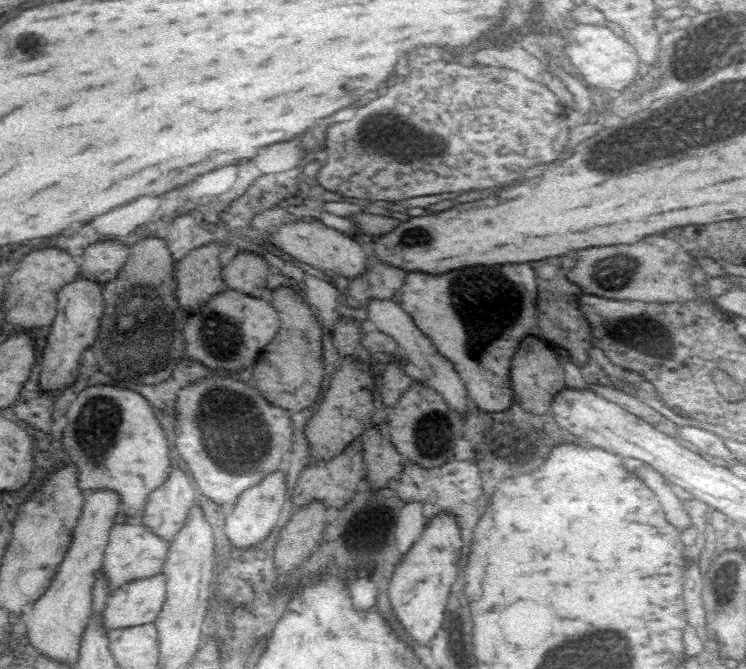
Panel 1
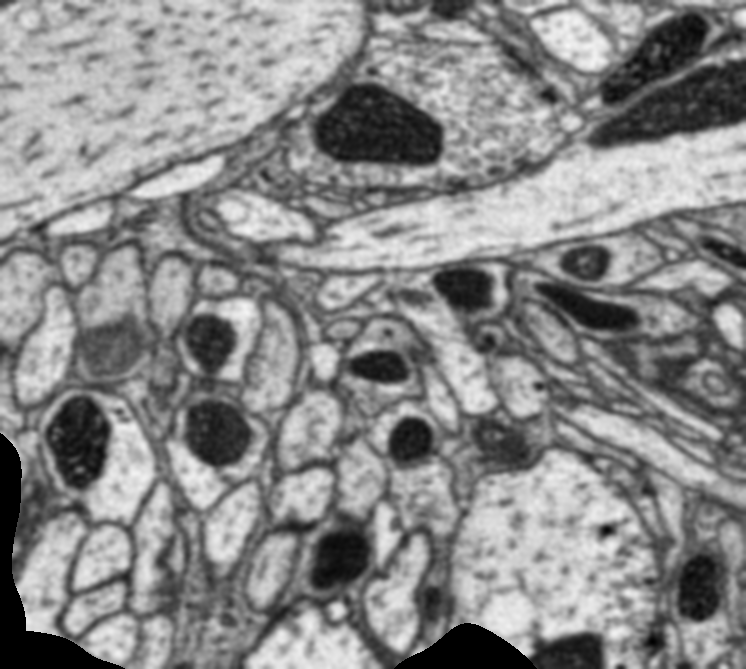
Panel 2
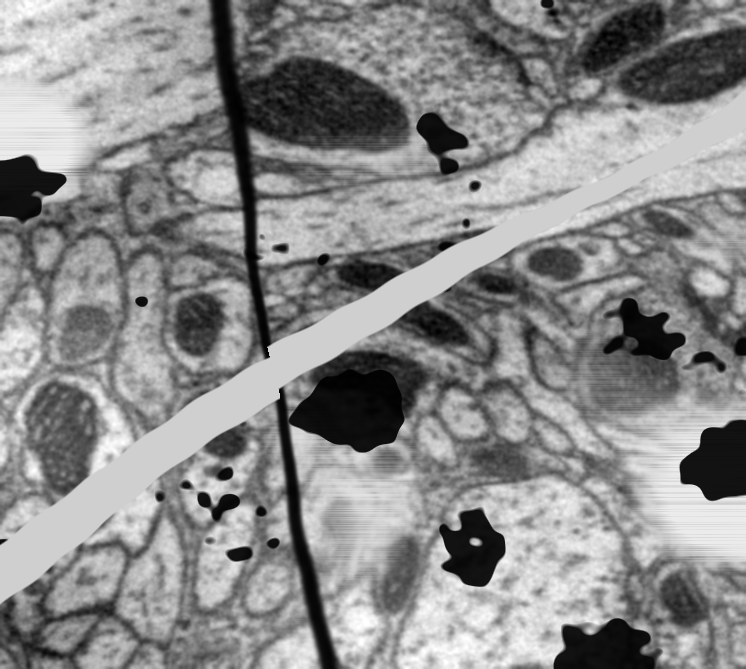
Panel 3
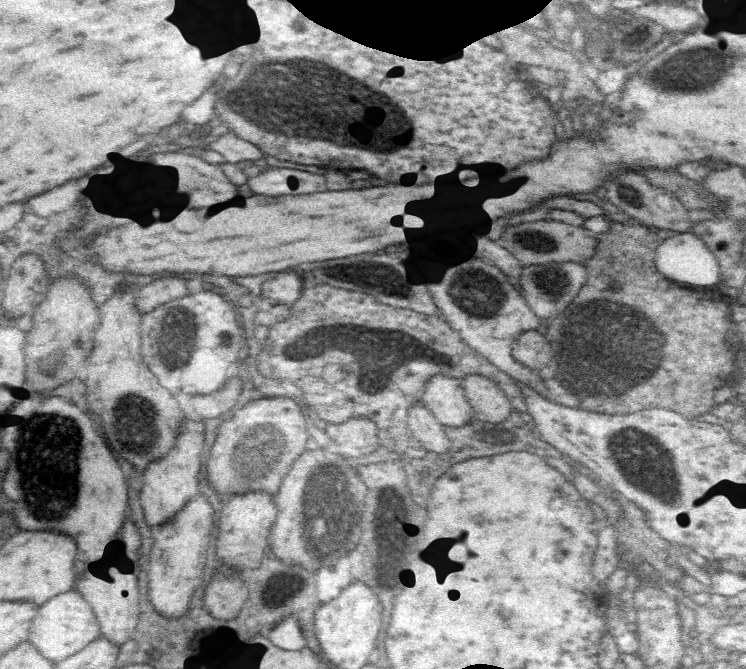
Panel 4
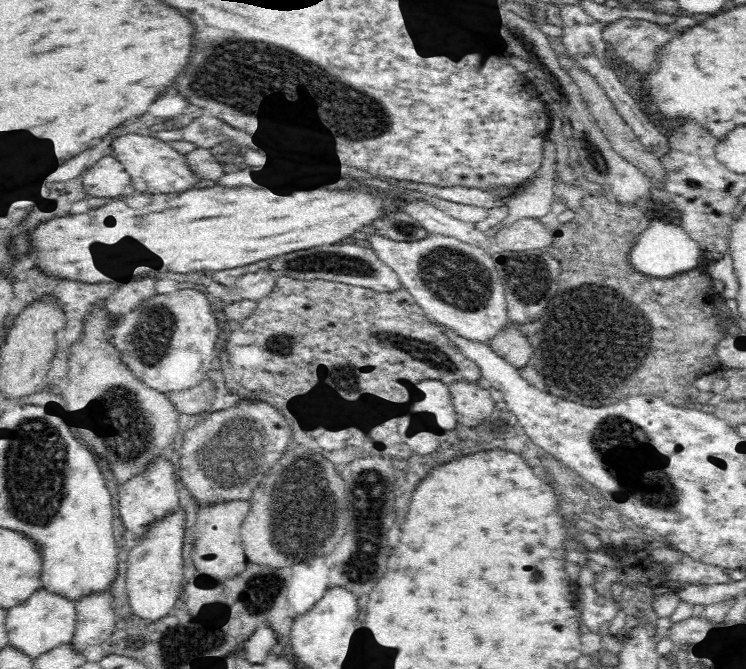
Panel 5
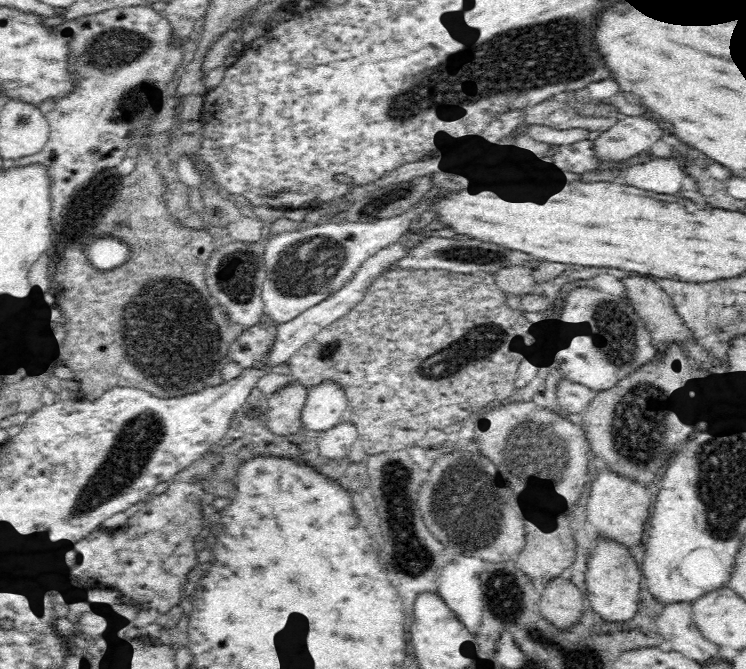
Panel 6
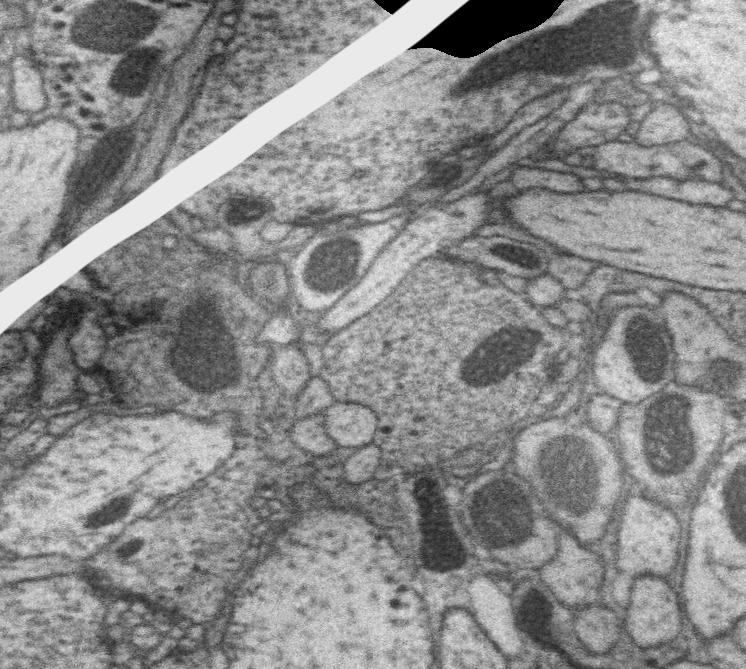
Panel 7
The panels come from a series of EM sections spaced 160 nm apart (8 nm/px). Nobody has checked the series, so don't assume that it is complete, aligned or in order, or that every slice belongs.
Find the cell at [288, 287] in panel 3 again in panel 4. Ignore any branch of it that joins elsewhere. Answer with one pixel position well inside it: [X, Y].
[283, 288]

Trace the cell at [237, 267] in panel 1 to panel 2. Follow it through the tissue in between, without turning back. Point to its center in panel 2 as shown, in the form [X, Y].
[213, 280]

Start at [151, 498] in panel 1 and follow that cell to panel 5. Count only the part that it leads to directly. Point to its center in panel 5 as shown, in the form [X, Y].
[94, 616]

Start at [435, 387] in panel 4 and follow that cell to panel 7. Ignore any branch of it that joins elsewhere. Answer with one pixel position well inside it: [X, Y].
[349, 425]

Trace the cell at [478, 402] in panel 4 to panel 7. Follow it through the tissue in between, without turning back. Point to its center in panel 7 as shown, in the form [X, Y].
[309, 435]

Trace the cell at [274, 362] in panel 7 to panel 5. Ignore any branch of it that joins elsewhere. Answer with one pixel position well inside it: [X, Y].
[511, 345]

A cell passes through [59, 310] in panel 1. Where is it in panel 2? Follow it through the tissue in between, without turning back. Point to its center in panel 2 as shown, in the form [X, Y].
[44, 359]

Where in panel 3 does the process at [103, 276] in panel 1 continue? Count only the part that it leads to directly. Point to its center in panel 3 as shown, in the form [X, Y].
[44, 246]

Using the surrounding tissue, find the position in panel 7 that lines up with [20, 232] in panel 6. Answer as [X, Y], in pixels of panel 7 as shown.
[12, 221]

